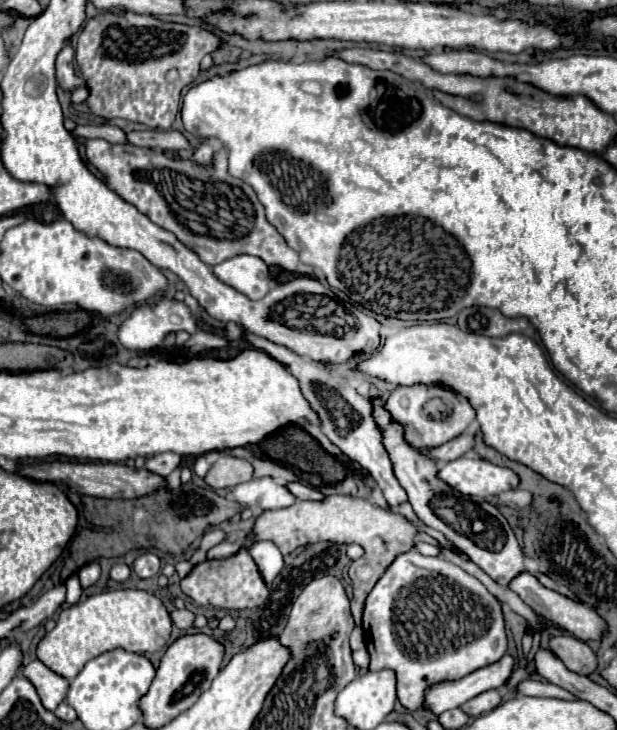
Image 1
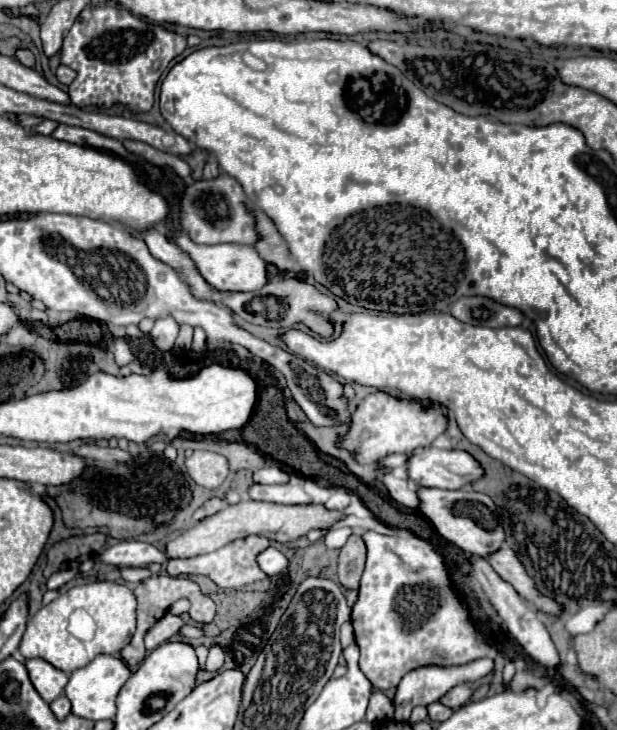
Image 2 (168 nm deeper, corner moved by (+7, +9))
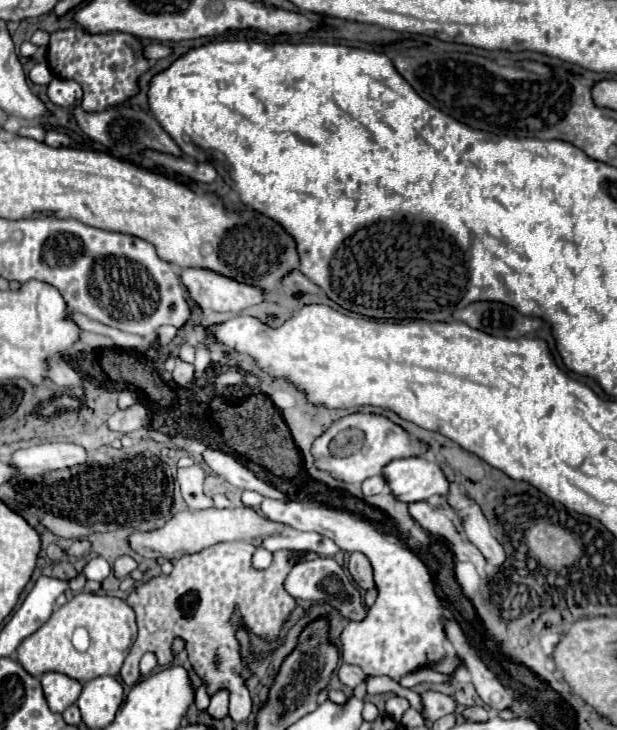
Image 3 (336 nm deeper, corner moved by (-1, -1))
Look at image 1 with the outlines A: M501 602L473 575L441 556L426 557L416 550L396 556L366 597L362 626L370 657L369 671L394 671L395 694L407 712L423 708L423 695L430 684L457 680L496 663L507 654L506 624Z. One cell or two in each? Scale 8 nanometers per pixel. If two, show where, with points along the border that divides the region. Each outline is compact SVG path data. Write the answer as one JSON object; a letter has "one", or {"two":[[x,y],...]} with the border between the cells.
{"A":"one"}

